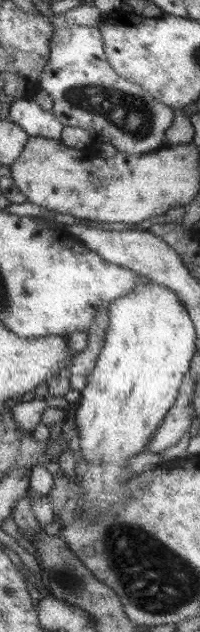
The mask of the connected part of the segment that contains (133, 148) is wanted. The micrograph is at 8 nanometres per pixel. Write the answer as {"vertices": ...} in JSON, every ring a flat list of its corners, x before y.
{"vertices":[[78,24,54,29,49,39,49,50,49,60,41,72,40,88,50,94,53,99,51,110,53,116,63,126,83,128,93,139,94,144,106,142,115,146,120,152,129,154,151,153,167,146,165,132,173,122,174,110,153,98,143,87,117,76,117,72,111,68,106,57,99,29]]}

